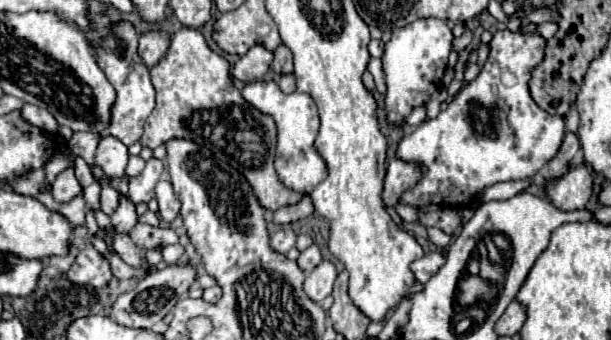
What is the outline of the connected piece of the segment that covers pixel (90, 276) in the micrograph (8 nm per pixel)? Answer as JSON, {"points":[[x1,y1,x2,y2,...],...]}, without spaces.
{"points":[[88,246,80,250,66,278,74,284,92,284,94,288,100,288,112,280,112,272,108,260,102,254,98,254,92,246]]}

